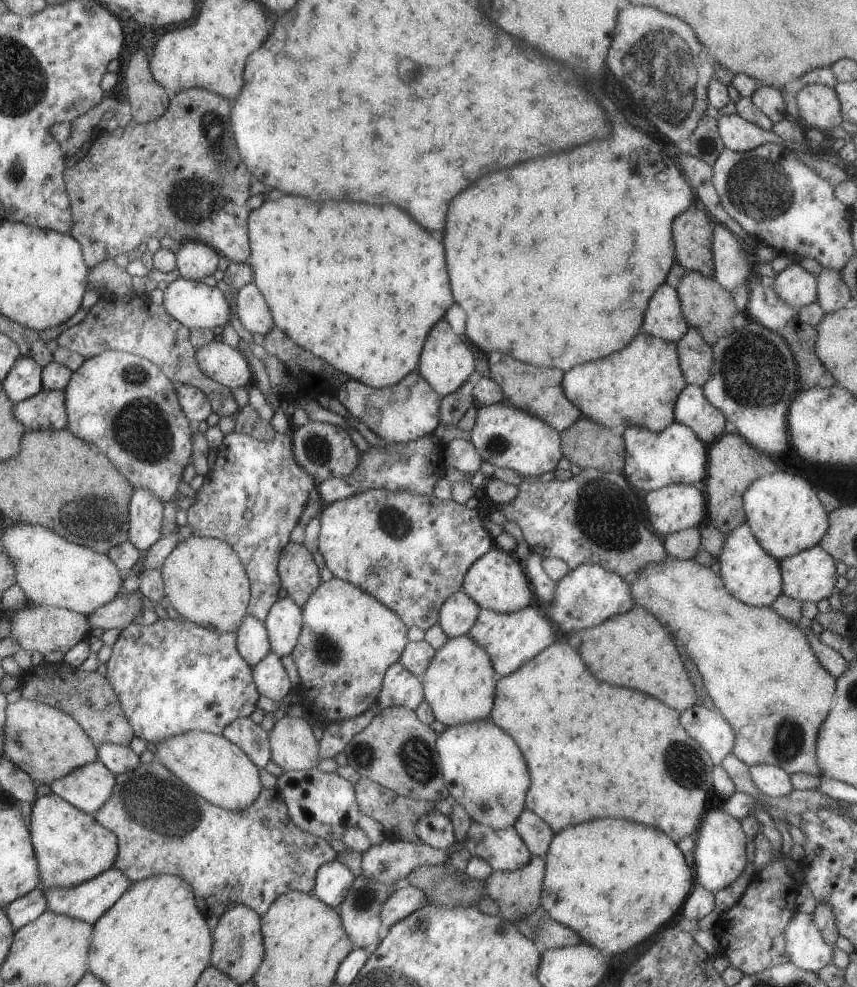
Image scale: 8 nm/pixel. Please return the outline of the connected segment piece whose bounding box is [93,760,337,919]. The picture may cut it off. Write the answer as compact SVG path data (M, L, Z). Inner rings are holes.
M158 760L152 761L152 764L140 764L132 772L118 775L112 796L93 818L118 838L119 852L113 868L124 872L132 883L152 875L180 877L190 884L196 907L206 919L210 916L220 918L229 909L239 905L254 910L262 917L268 912L272 902L286 892L313 893L320 866L337 859L337 853L326 840L302 832L292 822L284 798L277 788L263 788L258 799L253 804L248 804L248 808L244 810L227 810L206 802L202 796L196 796L196 792Z

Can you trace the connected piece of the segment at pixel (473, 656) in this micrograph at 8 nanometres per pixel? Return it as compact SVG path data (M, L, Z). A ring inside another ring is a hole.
M464 634L463 636L448 637L448 642L442 644L442 648L436 650L432 662L422 674L422 684L424 698L434 712L435 720L448 726L458 726L464 722L474 722L474 720L487 720L491 717L492 708L495 704L497 677L492 665L492 660L488 652L472 640L472 636Z

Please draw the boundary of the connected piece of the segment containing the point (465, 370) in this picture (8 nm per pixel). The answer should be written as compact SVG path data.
M444 318L440 319L428 333L423 346L418 372L428 381L428 384L442 397L458 390L470 376L475 376L474 352L466 344L465 338L457 335L451 324Z

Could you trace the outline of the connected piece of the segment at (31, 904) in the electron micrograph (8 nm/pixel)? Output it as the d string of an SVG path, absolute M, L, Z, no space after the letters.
M39 886L25 896L10 902L4 910L13 925L13 929L18 930L22 926L37 920L38 916L41 916L47 909L46 894Z

